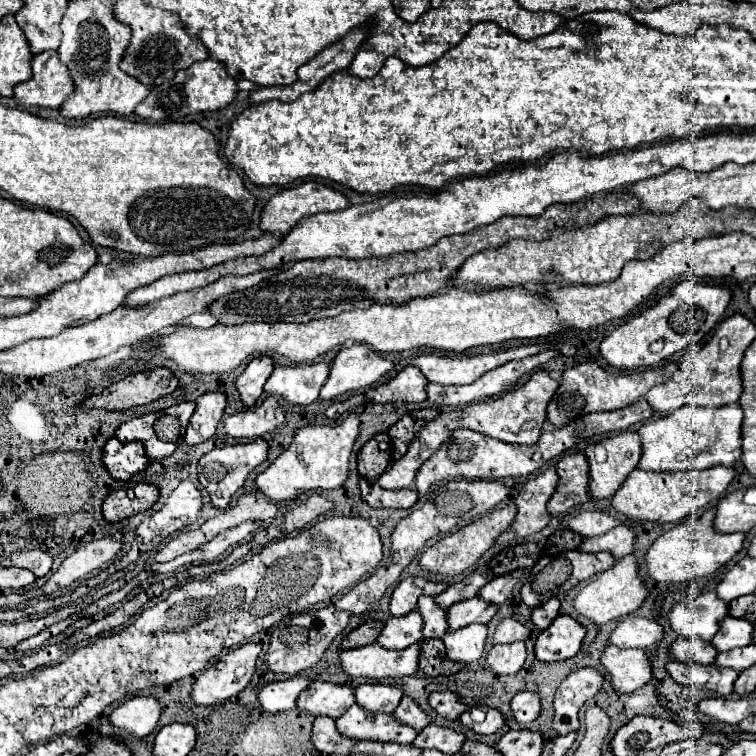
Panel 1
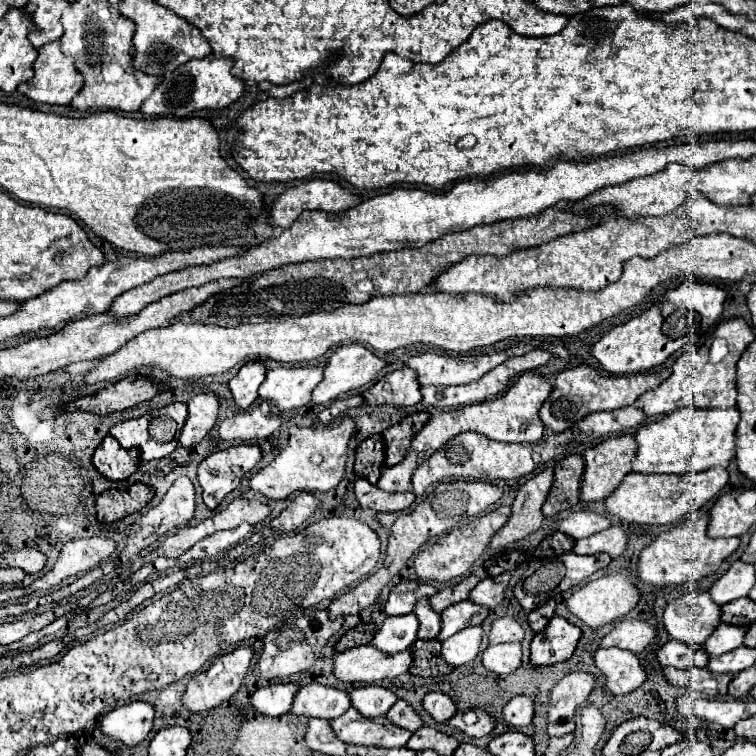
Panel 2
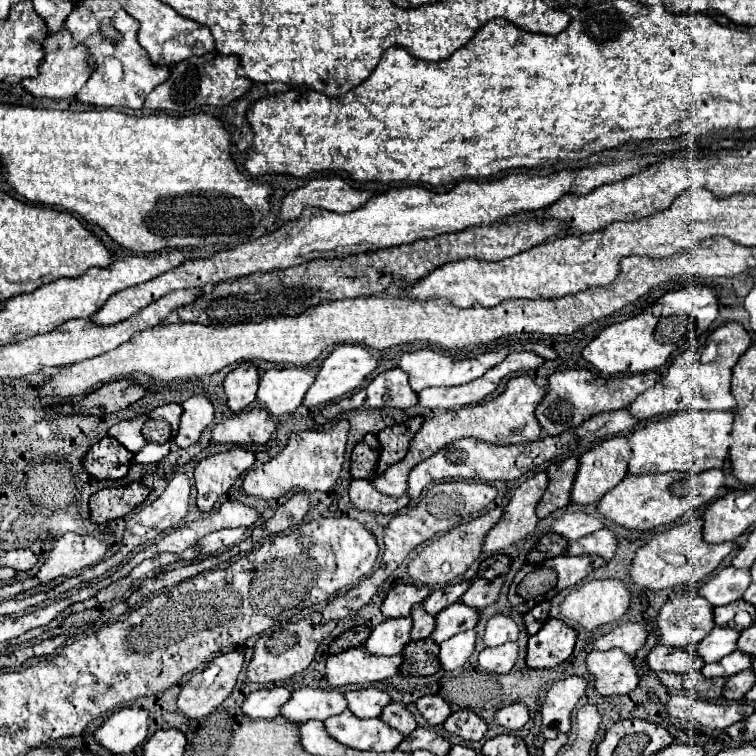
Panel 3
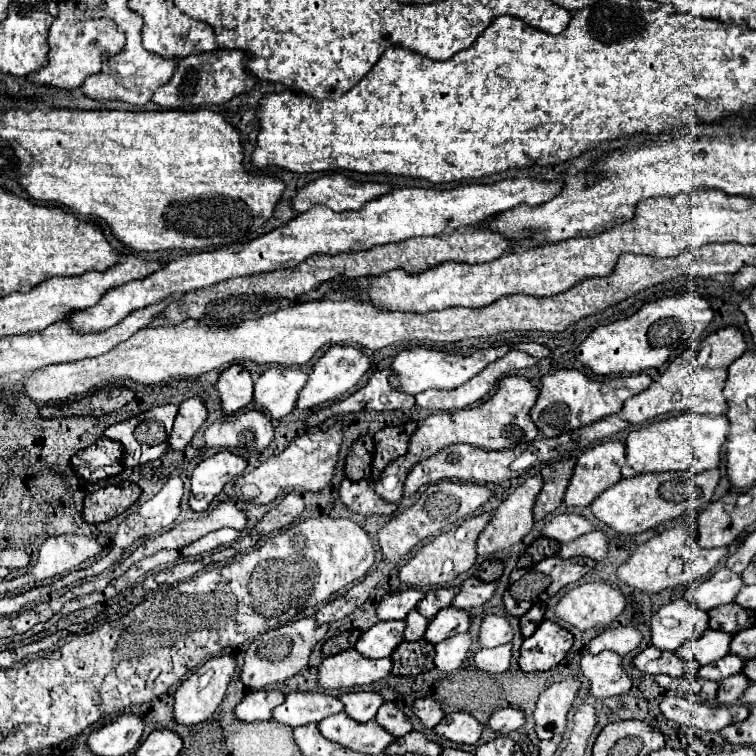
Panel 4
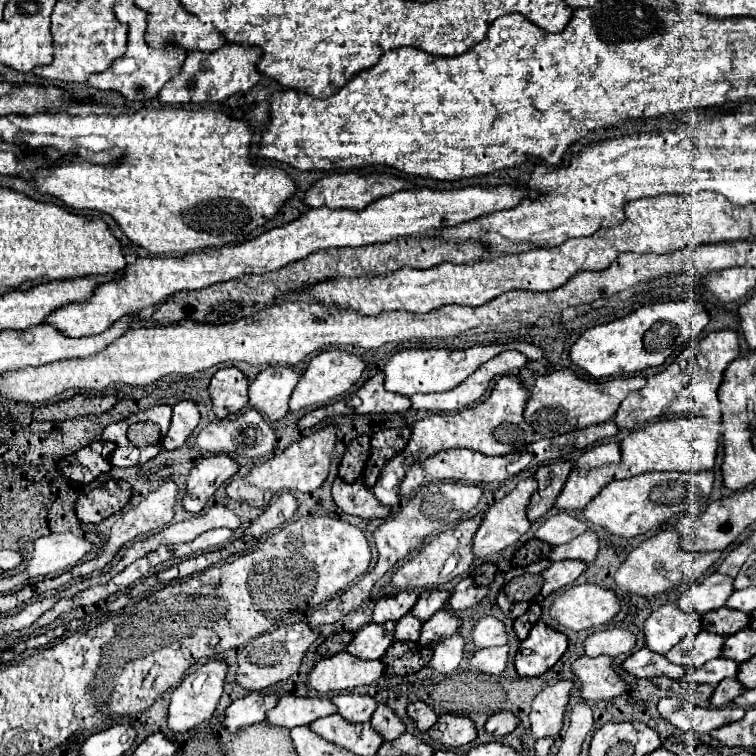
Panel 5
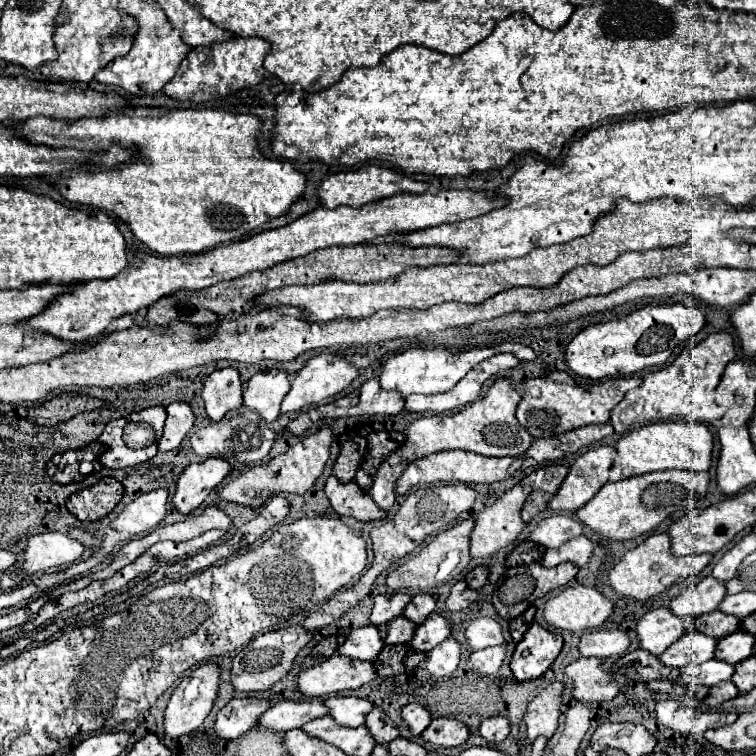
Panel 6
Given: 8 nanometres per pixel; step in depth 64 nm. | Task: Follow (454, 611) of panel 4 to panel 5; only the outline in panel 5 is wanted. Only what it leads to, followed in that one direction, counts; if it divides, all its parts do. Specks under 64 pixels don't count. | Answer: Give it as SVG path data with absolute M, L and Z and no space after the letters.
M438 610L428 622L424 622L418 642L422 646L434 648L446 636L452 636L454 632L458 632L460 626L462 626L462 620L458 616L454 616L450 610Z

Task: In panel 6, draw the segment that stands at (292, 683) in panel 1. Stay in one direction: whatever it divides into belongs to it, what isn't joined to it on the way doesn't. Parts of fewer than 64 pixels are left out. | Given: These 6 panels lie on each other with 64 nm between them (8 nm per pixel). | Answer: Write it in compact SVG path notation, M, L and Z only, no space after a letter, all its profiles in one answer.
M234 698L216 716L216 734L224 740L242 736L246 730L256 726L256 720L270 708L268 698Z

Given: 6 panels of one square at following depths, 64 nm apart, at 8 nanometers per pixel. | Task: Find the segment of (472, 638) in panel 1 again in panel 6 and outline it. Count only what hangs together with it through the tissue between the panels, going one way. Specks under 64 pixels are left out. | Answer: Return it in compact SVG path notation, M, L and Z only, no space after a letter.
M446 638L426 656L426 670L432 676L450 676L460 662L460 644L454 638Z

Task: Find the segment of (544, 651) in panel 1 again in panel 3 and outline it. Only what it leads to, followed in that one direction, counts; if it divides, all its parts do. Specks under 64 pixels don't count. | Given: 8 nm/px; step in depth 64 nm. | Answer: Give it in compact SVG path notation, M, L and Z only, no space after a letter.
M550 618L538 634L530 636L528 640L528 656L526 656L526 664L528 668L552 668L552 666L558 666L562 664L574 650L574 644L576 644L576 630L570 628L568 624L564 624L562 620L558 618Z

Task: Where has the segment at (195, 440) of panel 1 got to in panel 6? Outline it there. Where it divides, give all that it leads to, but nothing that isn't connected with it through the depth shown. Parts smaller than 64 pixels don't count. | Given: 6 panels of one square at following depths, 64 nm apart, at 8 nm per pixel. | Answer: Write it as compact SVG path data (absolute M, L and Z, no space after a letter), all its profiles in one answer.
M174 402L174 404L166 406L166 410L168 410L168 418L166 418L164 434L158 442L160 452L178 448L180 442L184 440L184 436L192 430L194 420L196 420L190 404L186 404L186 402Z

